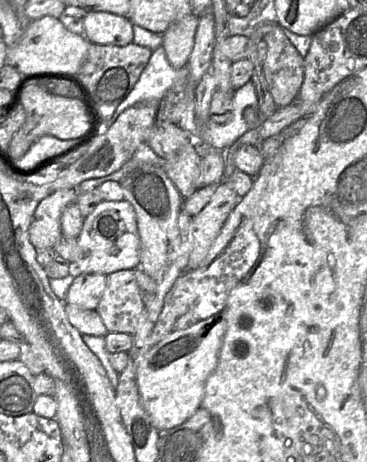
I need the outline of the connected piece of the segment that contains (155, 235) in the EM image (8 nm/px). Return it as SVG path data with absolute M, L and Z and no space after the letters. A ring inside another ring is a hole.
M140 164L119 183L123 188L124 200L128 201L135 211L140 239L140 266L154 281L160 281L173 242L181 233L178 219L184 198L162 165Z

